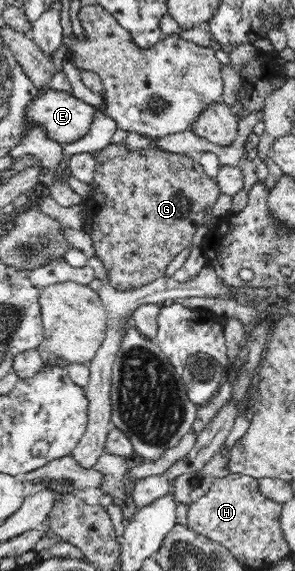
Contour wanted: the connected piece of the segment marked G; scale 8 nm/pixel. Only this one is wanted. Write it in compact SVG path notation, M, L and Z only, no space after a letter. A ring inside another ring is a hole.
M123 143L109 144L105 146L101 151L94 151L93 157L97 162L96 172L94 180L91 183L93 187L91 195L102 196L104 200L98 206L98 210L94 212L92 216L92 226L90 226L90 239L92 239L92 248L95 256L98 256L104 264L104 268L110 283L110 286L114 289L122 292L132 291L140 288L141 286L150 284L153 280L163 277L166 272L166 266L170 264L170 261L180 254L184 248L190 246L194 233L199 227L204 225L204 218L206 218L206 210L212 208L218 197L220 196L220 187L214 179L210 179L204 172L203 166L199 163L196 156L189 154L180 154L175 152L168 152L160 149L150 149L149 147L142 150L128 150Z

